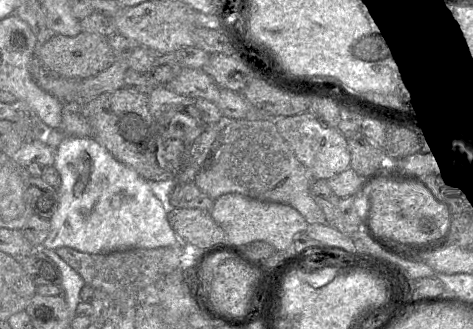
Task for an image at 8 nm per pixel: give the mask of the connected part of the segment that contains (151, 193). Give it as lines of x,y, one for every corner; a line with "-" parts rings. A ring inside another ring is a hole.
65,135
55,150
53,166
60,175
59,205
49,220
50,232
41,248
56,250
60,247
69,247
80,252
99,254
182,244
168,220
168,206
164,201
161,184
150,183
118,161
94,137

